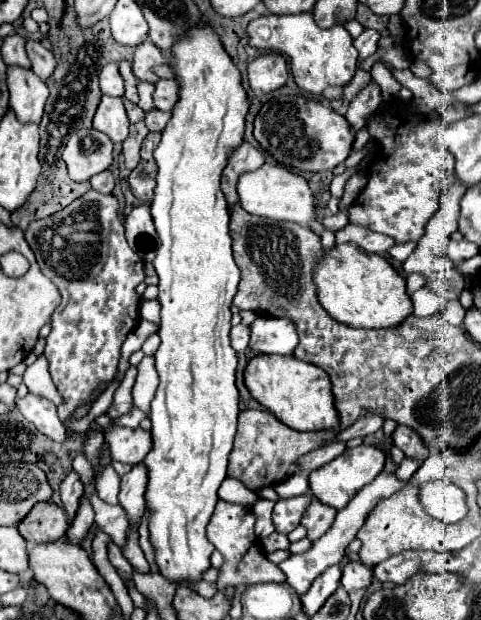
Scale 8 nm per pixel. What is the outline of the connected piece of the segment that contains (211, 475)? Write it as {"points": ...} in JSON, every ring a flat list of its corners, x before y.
{"points":[[209,24,205,26,197,26,191,34,187,34,185,38,181,38,173,50,171,50,171,68,175,70,177,74,177,82,181,84,181,92,179,92,179,102,173,110,173,116,171,120,167,122,165,130,161,132,161,142,155,150,155,160,157,160,157,166,159,166,159,172,157,172,157,188,155,188,155,198,151,202,151,214,153,214,153,222,155,222,155,228,157,228,157,234,161,238,161,246,157,250,157,258,153,260,153,266,157,270,157,276,159,276,159,302,161,302,161,328,159,328,159,336,161,336,161,346,159,350,155,352,155,360,157,360,157,372,159,372,159,388,155,392,155,398,151,402,151,422,153,422,153,428,151,428,151,436,153,436,153,450,145,456,143,464,147,466,149,470,149,482,147,482,147,490,145,490,145,502,147,502,147,510,149,510,149,542,155,550,155,564,157,564,157,570,159,574,177,584,177,586,185,586,187,582,199,582,203,580,203,572,209,570,211,562,211,554,215,550,215,546,207,540,207,524,213,516,213,510,215,510,215,504,219,502,219,496,217,496,217,490,221,486,221,482,225,480,227,476,227,464,229,464,229,454,233,450,233,438,235,438,235,432,237,432,237,412,239,412,239,390,235,386,235,368,237,368,237,352,233,350,231,346,231,338,229,338,229,330,231,330,231,300,237,292,237,284,239,284,239,268,231,256,231,236,229,236,229,210,227,210,227,200,221,192,221,186,219,186,219,180,221,180,221,170,225,168,227,164,227,156,231,154,231,150,235,146,239,146,243,142,243,130,245,130,245,114,247,114,247,96,245,96,245,90,241,86,241,74,237,70,237,66,231,62,229,54,223,50,221,42,219,42,219,36,213,32,213,28]]}

